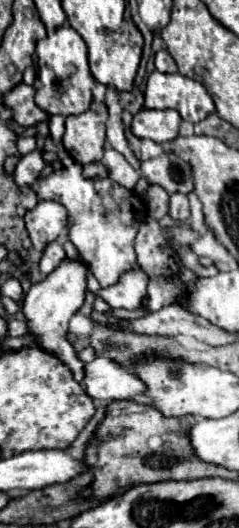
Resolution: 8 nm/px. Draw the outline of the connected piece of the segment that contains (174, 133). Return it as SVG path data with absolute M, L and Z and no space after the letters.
M140 109L130 125L130 131L138 139L150 139L154 143L168 143L178 137L180 127L180 115L174 109L164 111L152 111L152 109Z

